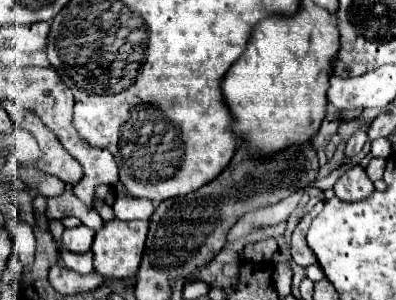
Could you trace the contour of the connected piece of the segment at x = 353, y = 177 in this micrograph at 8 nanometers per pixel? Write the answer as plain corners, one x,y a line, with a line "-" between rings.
354,166
344,176
340,176
340,180
334,186
334,192
340,200
358,202
358,200
368,198
374,192
374,184
370,182
370,178
362,166

